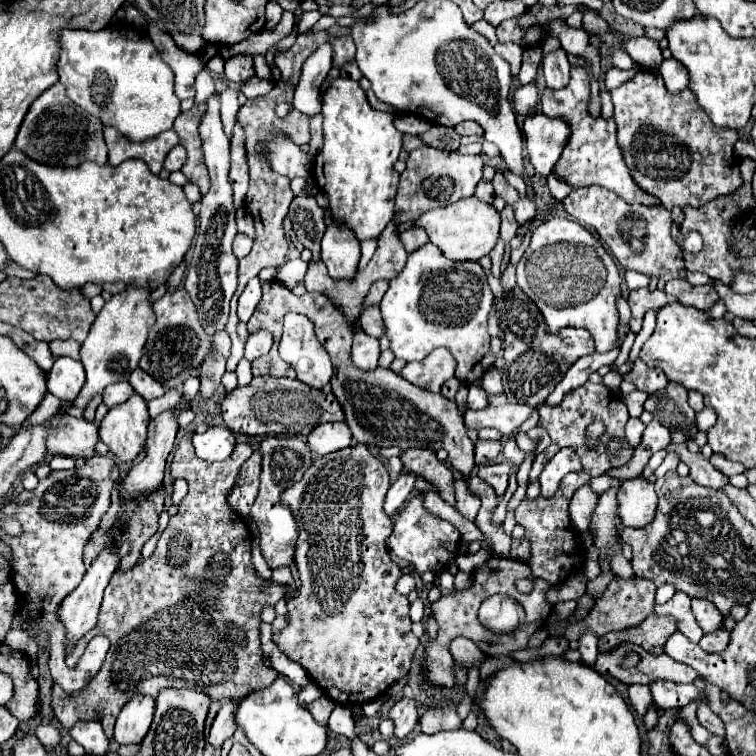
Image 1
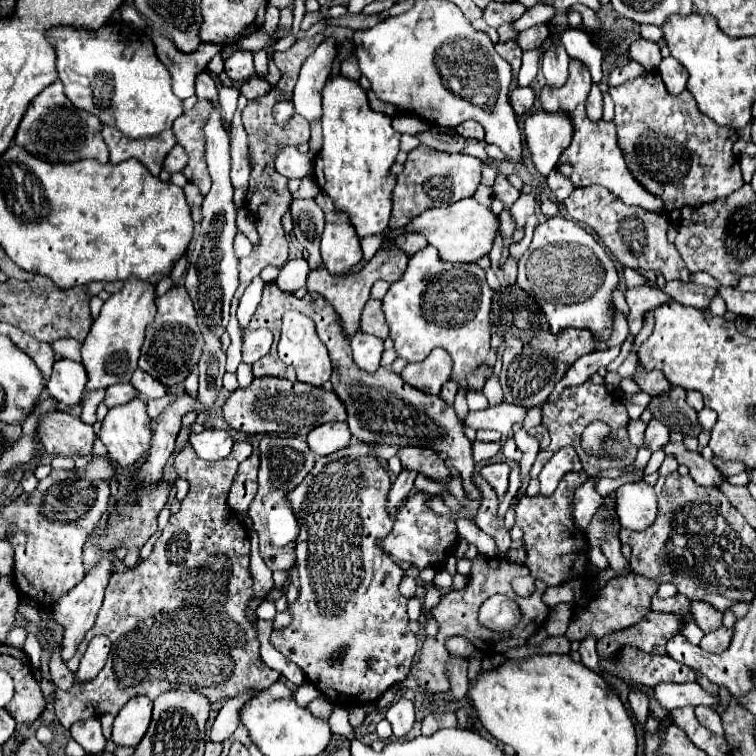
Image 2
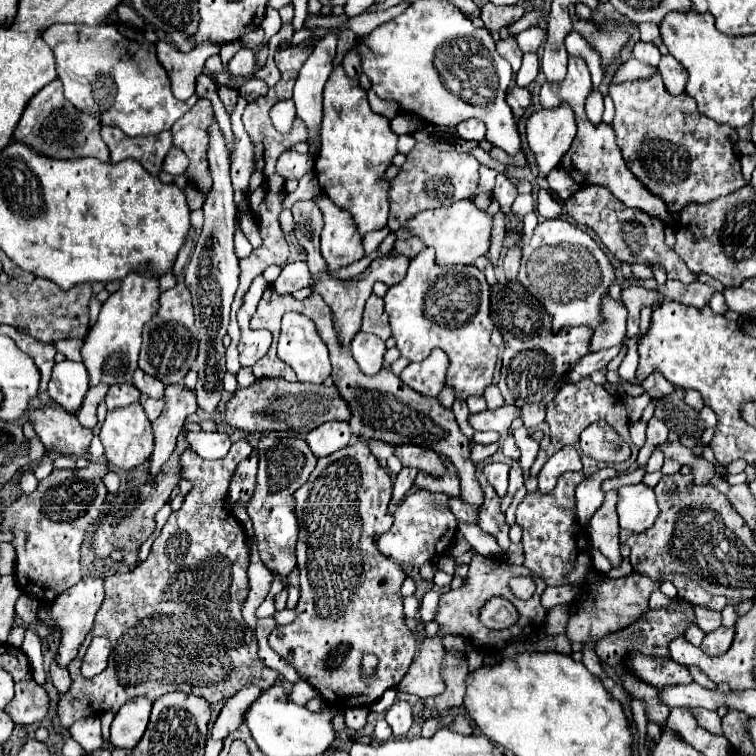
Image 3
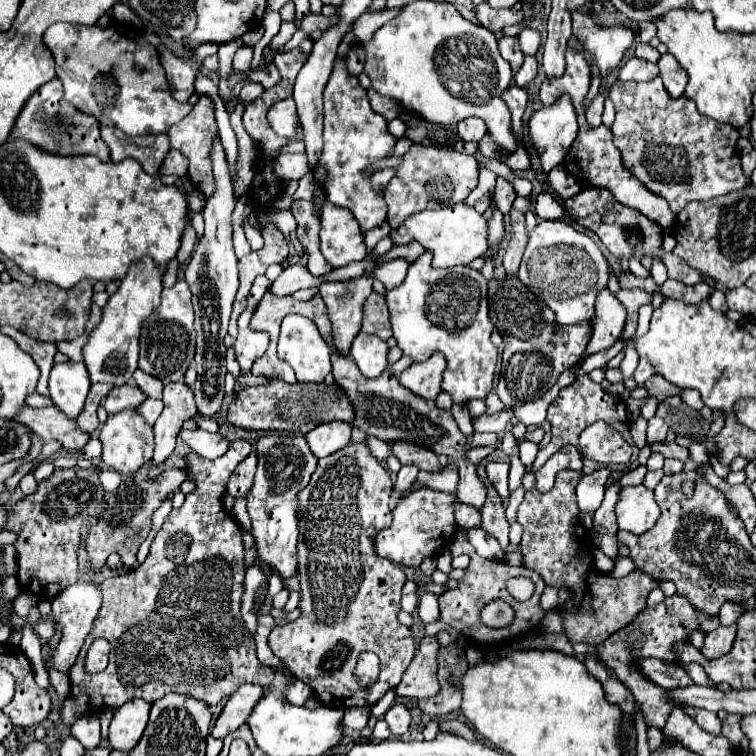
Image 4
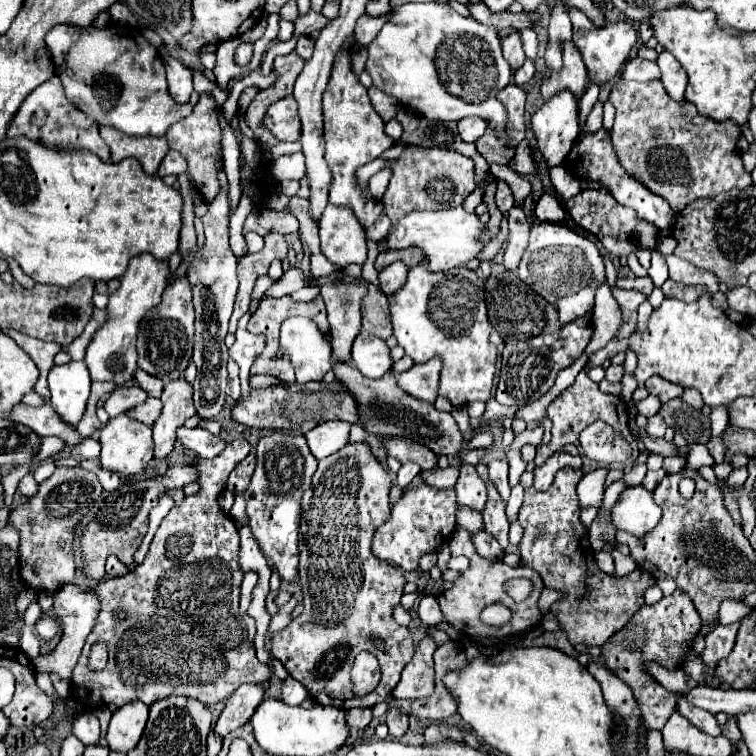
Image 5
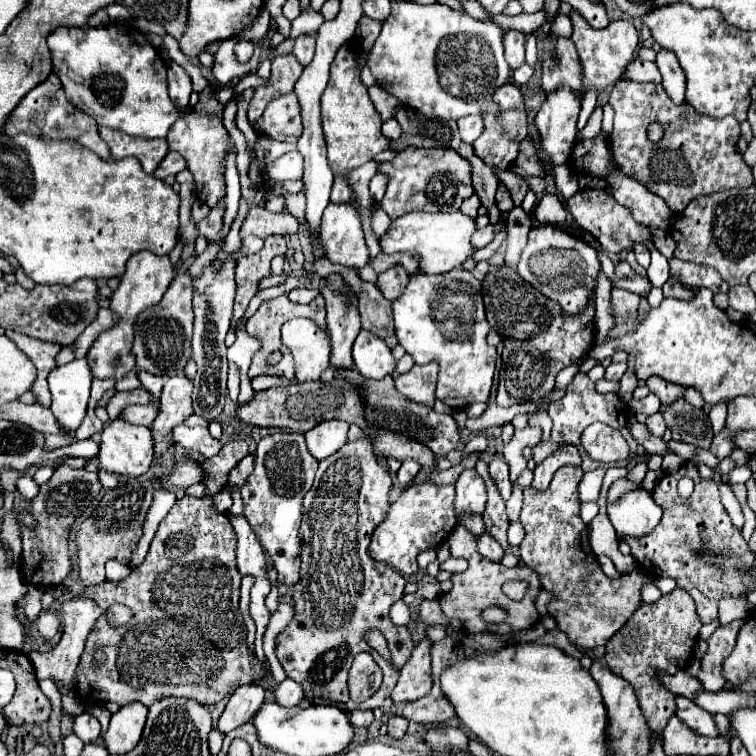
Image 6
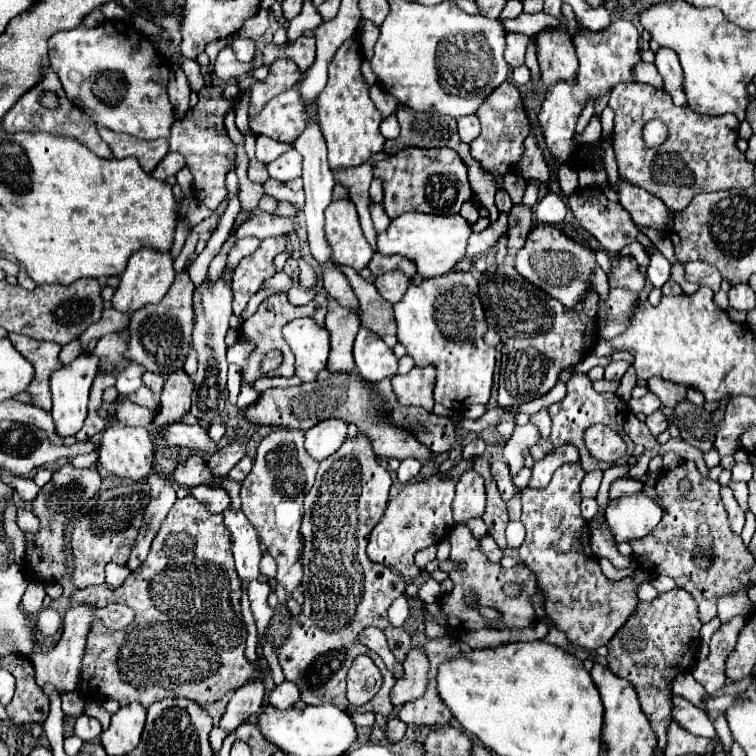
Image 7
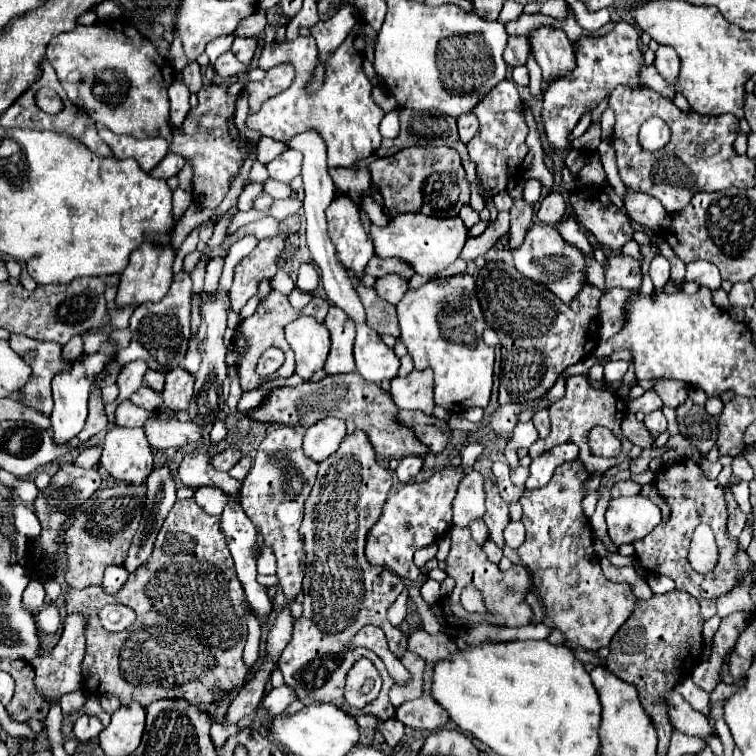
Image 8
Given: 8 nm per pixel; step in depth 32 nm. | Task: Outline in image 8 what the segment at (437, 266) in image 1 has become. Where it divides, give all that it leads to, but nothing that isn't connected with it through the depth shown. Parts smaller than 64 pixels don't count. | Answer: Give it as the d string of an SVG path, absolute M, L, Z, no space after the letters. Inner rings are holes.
M456 274L450 278L432 278L420 288L410 288L404 298L396 304L400 340L408 348L408 354L414 360L418 370L434 370L434 402L448 408L450 412L464 412L462 406L488 406L493 387L494 348L486 346L482 340L486 322L476 298L476 280L470 274Z

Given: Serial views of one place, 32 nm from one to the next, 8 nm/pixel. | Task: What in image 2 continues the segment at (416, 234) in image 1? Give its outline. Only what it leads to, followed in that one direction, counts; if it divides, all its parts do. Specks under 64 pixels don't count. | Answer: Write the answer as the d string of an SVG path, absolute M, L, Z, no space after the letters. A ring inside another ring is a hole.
M408 232L408 236L400 234L400 236L396 238L396 244L398 244L408 256L412 256L412 254L416 254L418 250L422 250L428 242L424 240L422 232Z

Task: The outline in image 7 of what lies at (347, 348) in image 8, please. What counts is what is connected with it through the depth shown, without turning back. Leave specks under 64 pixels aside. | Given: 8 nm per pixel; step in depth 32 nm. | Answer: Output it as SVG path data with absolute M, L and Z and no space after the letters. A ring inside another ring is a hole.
M326 294L328 298L328 314L326 314L326 330L330 332L330 358L328 370L330 372L352 372L354 358L352 358L352 344L356 332L360 330L360 318L356 312L344 308L336 298Z

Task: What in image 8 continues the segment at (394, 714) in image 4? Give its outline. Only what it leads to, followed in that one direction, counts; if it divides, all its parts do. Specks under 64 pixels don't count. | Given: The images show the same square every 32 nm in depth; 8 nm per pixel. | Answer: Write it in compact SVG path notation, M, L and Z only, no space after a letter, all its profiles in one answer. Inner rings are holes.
M390 718L390 720L386 720L386 722L380 726L380 732L384 734L384 738L386 738L386 742L388 742L390 746L396 746L396 744L402 740L404 730L406 730L406 726L400 724L400 720L396 720L396 718Z

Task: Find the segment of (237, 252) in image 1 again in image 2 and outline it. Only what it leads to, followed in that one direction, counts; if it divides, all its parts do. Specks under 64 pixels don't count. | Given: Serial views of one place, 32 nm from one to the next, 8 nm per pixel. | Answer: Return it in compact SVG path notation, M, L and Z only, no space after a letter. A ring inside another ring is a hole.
M238 232L238 236L234 238L234 252L238 259L244 258L250 254L252 250L252 242L242 234Z

